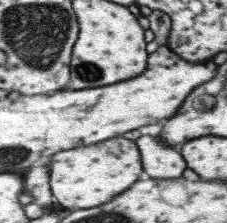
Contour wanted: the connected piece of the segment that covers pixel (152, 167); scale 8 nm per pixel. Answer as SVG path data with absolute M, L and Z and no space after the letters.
M141 135L134 141L141 156L143 172L149 178L179 178L181 172L186 169L185 161L167 144L161 144L161 140Z

